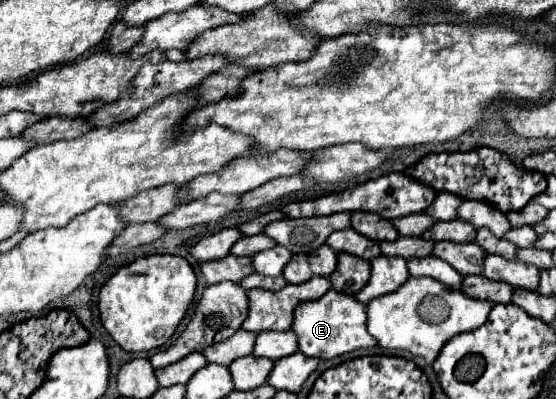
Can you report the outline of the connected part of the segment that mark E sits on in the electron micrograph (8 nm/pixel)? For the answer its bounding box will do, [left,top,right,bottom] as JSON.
[292,290,376,360]

